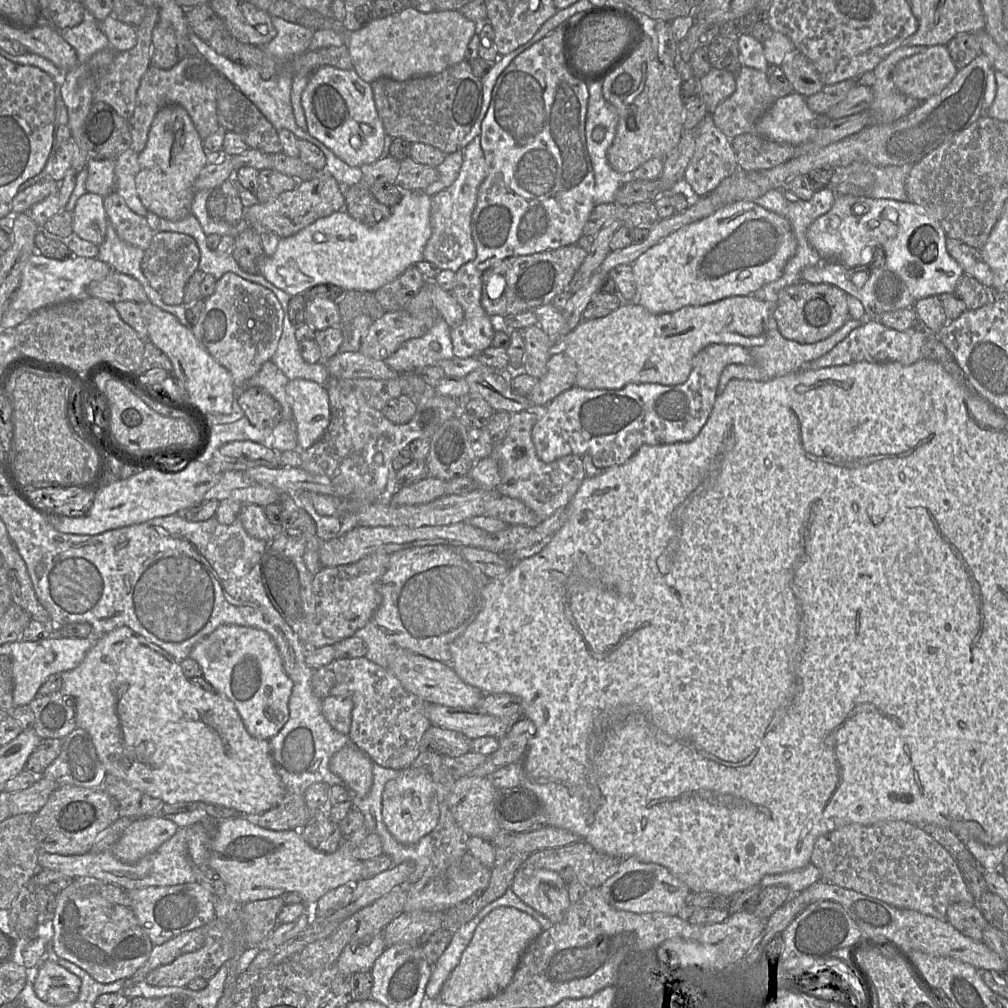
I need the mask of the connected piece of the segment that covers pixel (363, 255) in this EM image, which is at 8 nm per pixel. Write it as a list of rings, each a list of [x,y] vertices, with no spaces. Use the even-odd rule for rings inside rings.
[[[423,190],[404,191],[399,204],[391,208],[391,214],[374,224],[364,224],[351,217],[345,209],[319,218],[296,234],[280,238],[275,253],[258,261],[258,274],[290,296],[306,294],[320,284],[333,284],[344,291],[375,292],[399,277],[407,268],[424,260],[424,248],[432,234],[430,223],[431,199]]]

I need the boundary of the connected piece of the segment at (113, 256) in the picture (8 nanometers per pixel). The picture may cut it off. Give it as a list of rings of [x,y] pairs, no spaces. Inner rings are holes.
[[[108,218],[105,239],[98,248],[98,260],[109,265],[112,271],[136,279],[142,285],[149,302],[174,315],[182,325],[190,327],[185,315],[186,306],[184,304],[168,305],[164,303],[160,295],[150,286],[141,270],[141,261],[145,251],[122,241]]]

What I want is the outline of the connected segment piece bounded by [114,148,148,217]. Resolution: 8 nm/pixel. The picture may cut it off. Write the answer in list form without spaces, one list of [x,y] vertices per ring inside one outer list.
[[[129,148],[115,159],[114,193],[125,201],[130,210],[145,217],[148,211],[140,200],[135,186],[135,177],[139,171],[138,154]]]

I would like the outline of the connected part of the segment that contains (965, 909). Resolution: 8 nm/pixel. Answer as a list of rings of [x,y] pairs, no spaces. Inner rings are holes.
[[[952,903],[947,908],[947,921],[963,935],[982,941],[988,922],[976,904]]]

